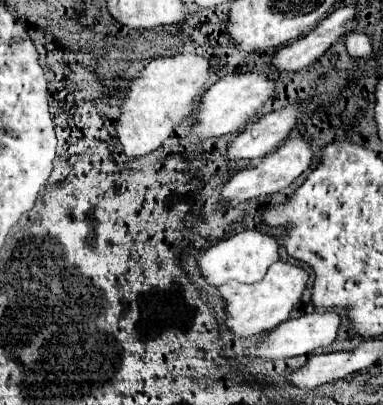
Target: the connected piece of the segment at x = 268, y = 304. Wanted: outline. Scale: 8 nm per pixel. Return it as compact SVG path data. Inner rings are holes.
M277 261L269 267L267 275L257 283L223 283L219 287L219 295L225 301L225 325L237 337L251 337L261 331L271 331L279 323L289 319L291 309L299 305L299 299L305 291L307 273L301 267L295 267L285 261Z

